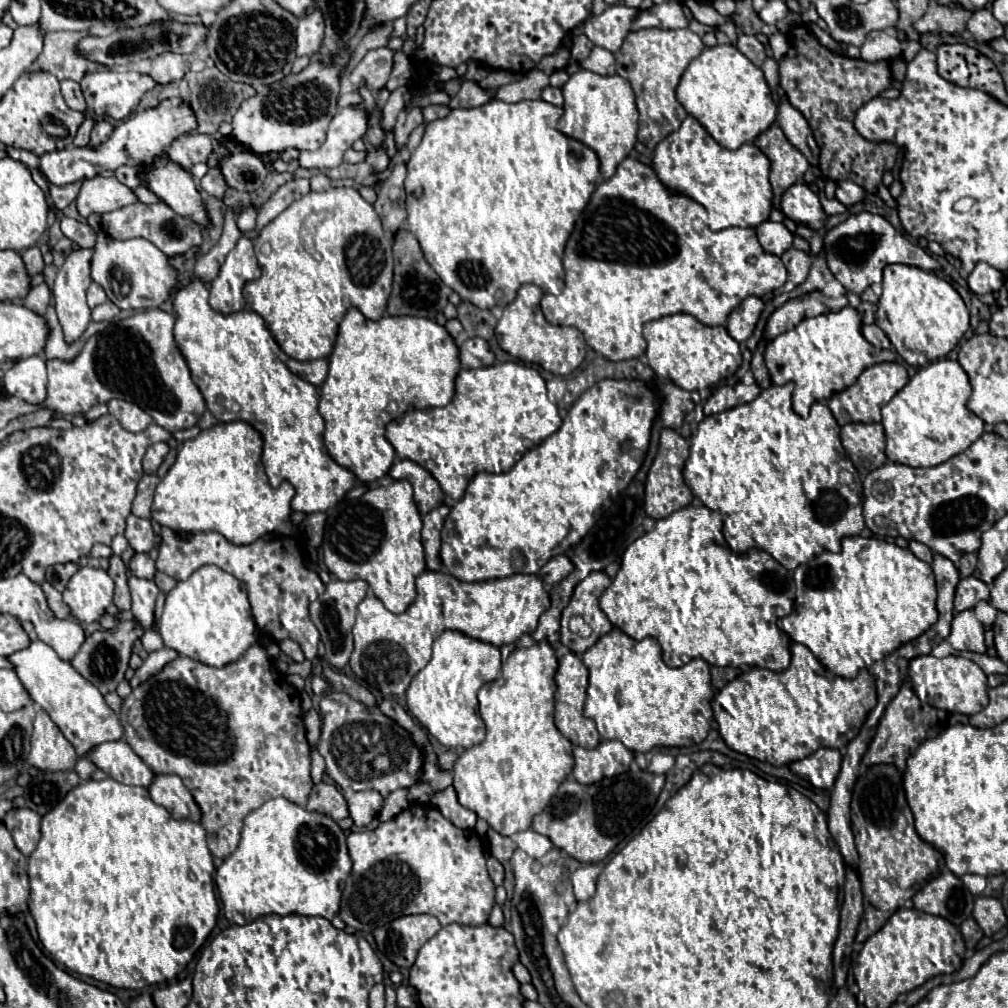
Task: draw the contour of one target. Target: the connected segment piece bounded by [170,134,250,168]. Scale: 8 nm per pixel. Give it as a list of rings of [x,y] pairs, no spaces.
[[[184,134],[184,136],[178,136],[172,142],[172,146],[170,146],[170,160],[182,164],[184,168],[192,168],[192,164],[196,164],[196,162],[206,162],[208,156],[218,146],[228,148],[232,154],[250,150],[248,146],[242,146],[242,144],[238,144],[238,142],[230,140],[230,138],[214,140],[208,134]]]

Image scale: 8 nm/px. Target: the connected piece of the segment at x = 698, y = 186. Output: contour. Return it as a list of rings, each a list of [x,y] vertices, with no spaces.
[[[688,116],[676,132],[666,136],[654,148],[652,166],[668,190],[688,196],[706,208],[708,226],[714,232],[732,226],[756,228],[770,216],[772,188],[770,160],[766,154],[752,142],[738,150],[722,148],[692,116]]]

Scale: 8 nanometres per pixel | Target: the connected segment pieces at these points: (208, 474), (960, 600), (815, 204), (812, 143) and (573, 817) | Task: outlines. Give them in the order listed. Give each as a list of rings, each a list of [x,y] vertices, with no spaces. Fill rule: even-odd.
[[[246,422],[216,424],[202,430],[194,440],[182,442],[174,466],[156,486],[152,520],[178,534],[220,532],[228,542],[246,546],[274,532],[290,514],[294,488],[282,482],[278,488],[268,484],[260,462],[262,438]]]
[[[968,576],[968,578],[960,578],[958,586],[956,586],[956,596],[954,596],[954,610],[962,612],[966,608],[974,608],[980,600],[988,600],[990,590],[986,584],[982,584],[982,580]]]
[[[804,184],[790,186],[782,196],[782,212],[796,224],[804,224],[812,230],[822,230],[826,224],[826,212],[818,196]]]
[[[782,98],[780,108],[778,108],[778,124],[784,130],[790,144],[794,144],[806,156],[810,166],[818,168],[820,148],[812,136],[812,130],[808,126],[806,118],[786,98]]]
[[[632,766],[626,774],[604,778],[590,786],[564,780],[544,812],[534,816],[532,830],[548,836],[556,848],[568,852],[582,864],[602,862],[622,840],[632,838],[646,824],[662,786],[664,776],[644,772],[638,766]]]

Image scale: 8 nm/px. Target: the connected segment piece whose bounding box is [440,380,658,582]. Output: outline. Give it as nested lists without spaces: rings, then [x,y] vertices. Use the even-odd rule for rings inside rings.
[[[600,380],[590,386],[568,410],[558,432],[526,452],[512,470],[502,474],[478,472],[462,500],[452,506],[444,528],[440,562],[442,570],[462,582],[482,582],[510,574],[536,574],[550,558],[578,544],[596,522],[596,512],[618,496],[638,472],[650,442],[658,398],[638,380]]]

